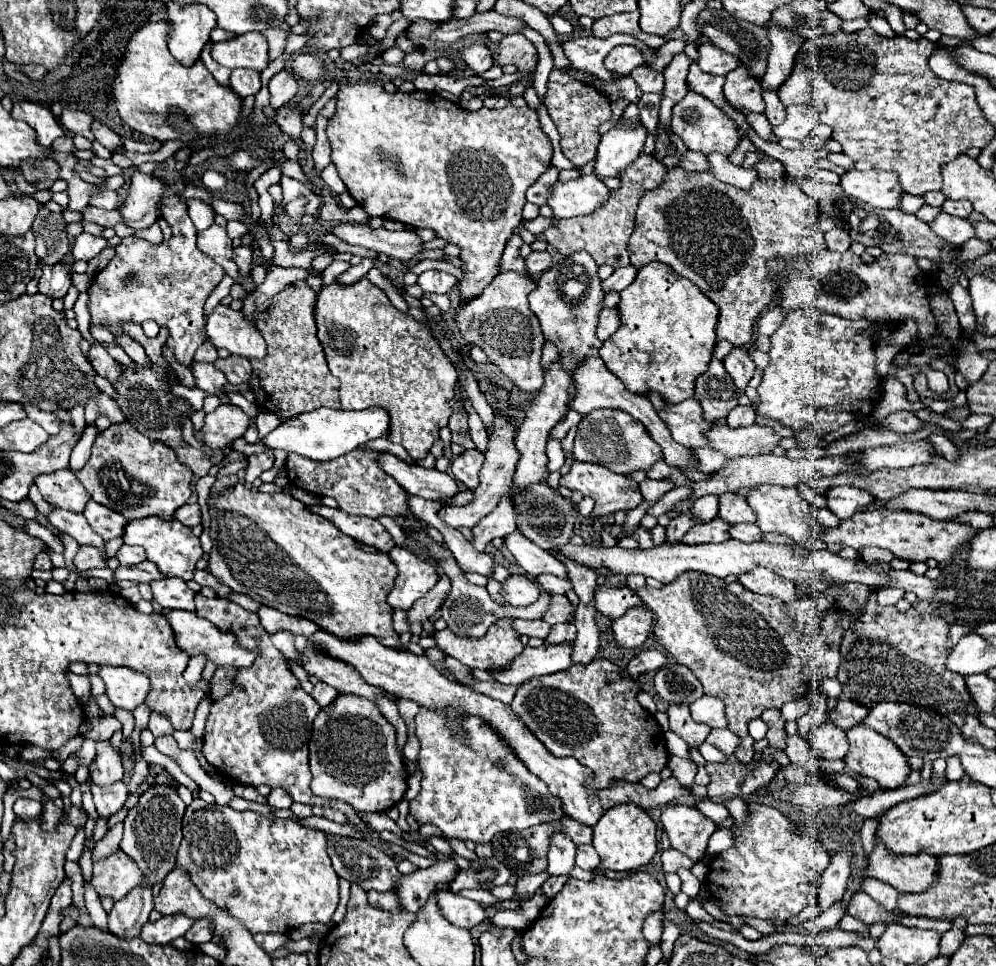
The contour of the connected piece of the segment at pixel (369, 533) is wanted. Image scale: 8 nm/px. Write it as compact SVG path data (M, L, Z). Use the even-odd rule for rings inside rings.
M310 506L310 512L316 512L336 524L338 530L342 530L348 536L354 536L358 540L364 540L368 544L374 544L382 552L390 552L394 540L386 532L386 528L374 520L374 518L364 518L364 516L350 516L338 508L328 508L328 506Z

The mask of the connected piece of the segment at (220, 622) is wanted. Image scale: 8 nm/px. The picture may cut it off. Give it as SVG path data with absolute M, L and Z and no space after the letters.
M196 594L196 612L198 616L214 622L220 630L234 632L240 646L260 648L260 660L256 660L252 668L240 668L232 682L232 690L224 698L212 702L204 730L202 754L216 768L216 772L244 786L264 784L270 788L286 788L294 802L308 806L330 804L343 814L355 813L369 822L374 830L388 830L402 837L402 830L384 812L360 814L349 804L318 798L312 794L308 742L312 736L312 720L320 712L320 706L300 688L300 682L288 670L282 652L274 648L270 634L262 628L260 618L234 602L224 598L210 600L202 594Z

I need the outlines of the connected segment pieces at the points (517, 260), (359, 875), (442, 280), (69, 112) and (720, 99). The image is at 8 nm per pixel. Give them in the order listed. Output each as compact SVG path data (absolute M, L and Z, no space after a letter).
M514 234L508 244L506 244L506 250L504 250L504 256L502 256L502 272L506 270L512 270L512 272L520 272L520 274L528 274L526 272L526 266L524 266L524 258L520 256L520 246L522 246L522 238L520 234Z
M326 834L326 838L328 838L326 852L332 860L334 872L348 882L360 884L364 890L390 892L392 890L392 880L396 880L396 876L402 876L396 868L396 862L392 860L392 856L384 854L382 850L372 846L368 840L352 840L352 838L334 836L334 834Z
M428 270L424 274L420 274L418 278L418 284L422 286L422 290L428 294L428 292L436 292L436 294L448 294L454 286L456 286L456 278L448 272L442 272L442 270Z
M66 106L63 107L62 118L60 118L62 126L64 126L68 132L78 134L78 136L84 136L84 138L88 138L88 140L94 140L92 132L90 132L92 120L94 120L94 118L92 118L90 114L80 112L80 110L74 110L73 108L66 108Z
M692 64L692 66L690 66L690 72L688 72L688 84L690 84L690 90L696 90L698 94L706 96L706 98L712 100L716 106L720 106L728 116L732 116L738 126L746 122L744 116L736 114L732 108L728 108L728 104L724 104L724 94L722 94L724 76L702 72L696 64Z

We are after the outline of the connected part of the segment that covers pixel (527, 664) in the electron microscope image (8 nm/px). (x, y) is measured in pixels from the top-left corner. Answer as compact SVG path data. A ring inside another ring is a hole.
M544 644L540 648L526 646L506 668L490 670L500 684L520 684L532 676L554 674L572 666L572 644Z

